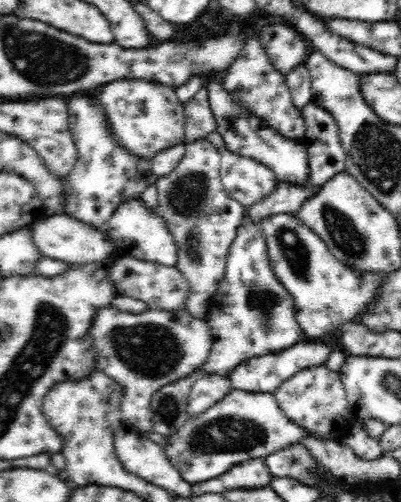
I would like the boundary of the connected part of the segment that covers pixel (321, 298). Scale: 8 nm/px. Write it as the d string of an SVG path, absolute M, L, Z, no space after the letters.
M296 214L263 216L257 227L264 233L275 277L295 298L295 316L299 327L306 333L303 335L319 337L336 328L344 329L366 308L374 298L375 288L384 280L385 275L353 271L339 263L326 243Z

